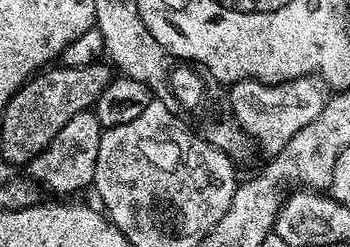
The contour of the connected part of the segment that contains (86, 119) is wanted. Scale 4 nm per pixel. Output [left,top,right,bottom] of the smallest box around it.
[28,110,103,192]

